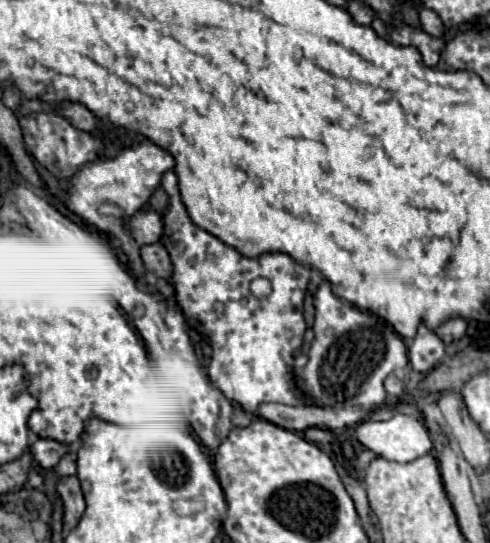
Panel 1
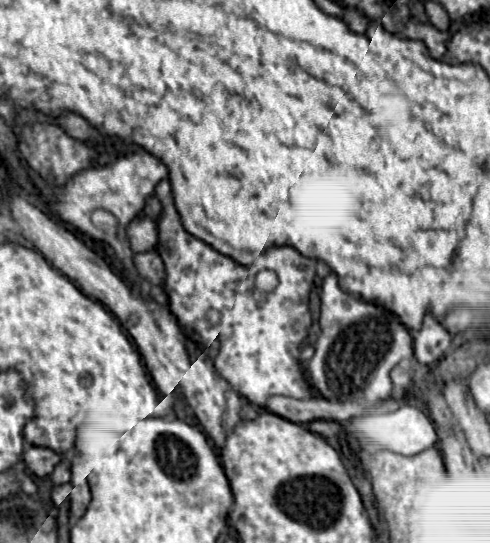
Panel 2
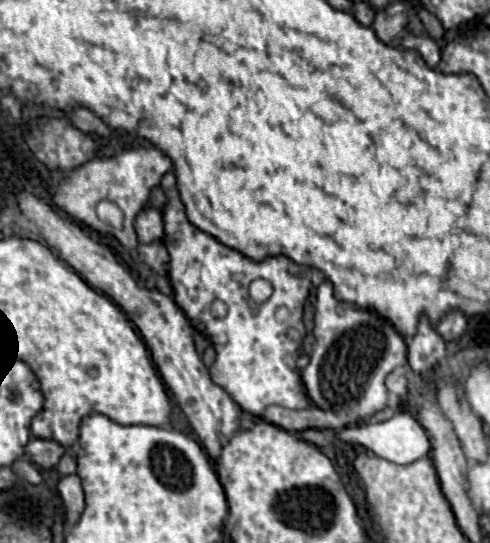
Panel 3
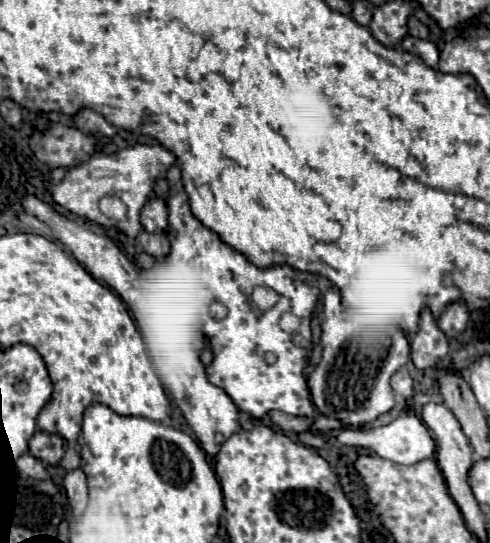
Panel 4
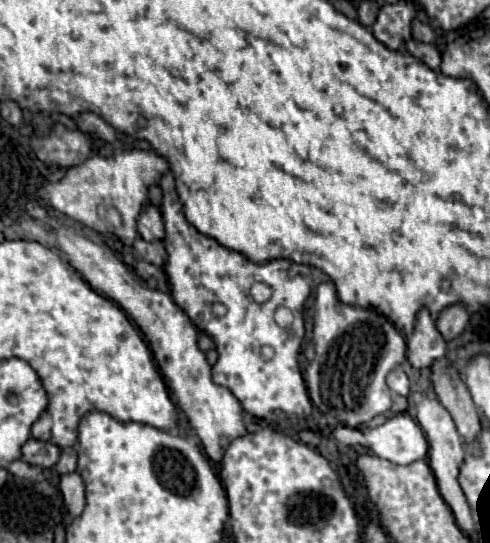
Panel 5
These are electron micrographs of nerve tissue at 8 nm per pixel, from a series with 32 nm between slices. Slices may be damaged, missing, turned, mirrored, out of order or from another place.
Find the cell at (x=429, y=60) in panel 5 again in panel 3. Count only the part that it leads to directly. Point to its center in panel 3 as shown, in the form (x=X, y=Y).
(x=429, y=49)

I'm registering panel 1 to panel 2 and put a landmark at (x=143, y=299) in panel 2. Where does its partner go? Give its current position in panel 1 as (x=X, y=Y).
(x=149, y=291)

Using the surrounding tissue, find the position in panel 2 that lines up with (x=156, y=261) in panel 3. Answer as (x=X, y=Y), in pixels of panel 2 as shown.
(x=150, y=269)

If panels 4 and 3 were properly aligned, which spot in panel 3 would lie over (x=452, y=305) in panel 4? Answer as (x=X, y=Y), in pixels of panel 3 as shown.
(x=451, y=309)

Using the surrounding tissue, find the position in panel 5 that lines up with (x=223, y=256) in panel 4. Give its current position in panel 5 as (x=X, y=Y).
(x=221, y=257)

